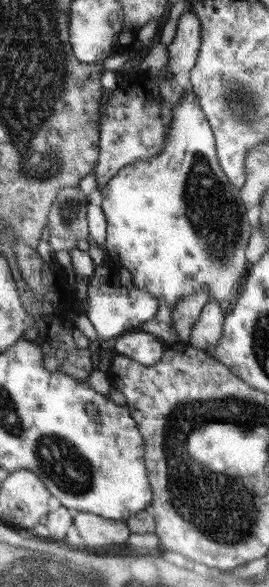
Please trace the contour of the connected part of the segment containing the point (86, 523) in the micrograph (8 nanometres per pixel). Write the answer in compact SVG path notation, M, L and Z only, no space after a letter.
M78 511L73 517L73 525L83 538L83 547L106 547L126 543L131 530L125 520L108 519L100 514Z

